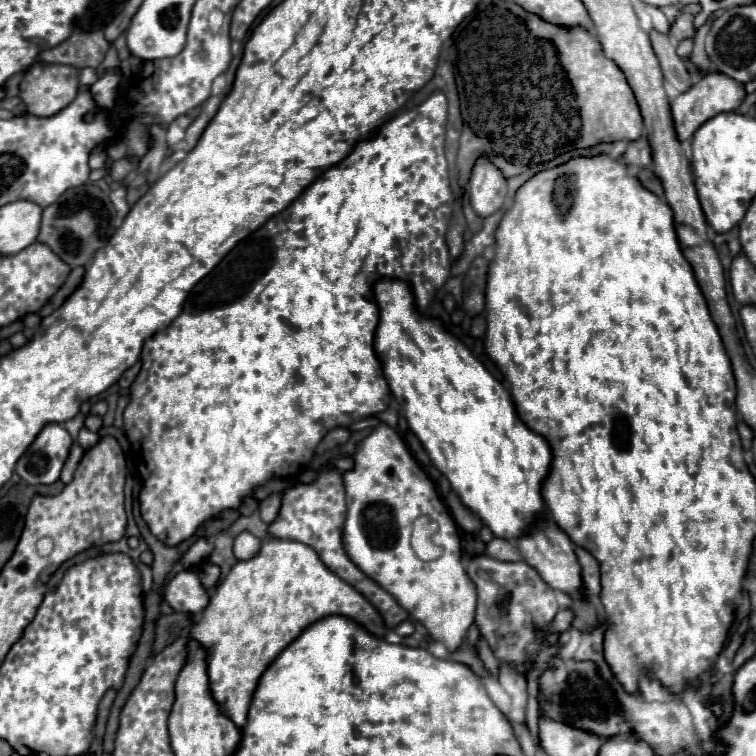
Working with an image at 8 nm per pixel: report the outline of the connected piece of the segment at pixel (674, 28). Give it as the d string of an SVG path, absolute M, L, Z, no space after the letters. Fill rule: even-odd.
M701 4L683 6L681 14L671 24L671 36L675 36L677 40L683 40L683 38L691 38L693 40L695 34L697 34L697 30L693 26L693 18L695 18L697 12L701 12Z

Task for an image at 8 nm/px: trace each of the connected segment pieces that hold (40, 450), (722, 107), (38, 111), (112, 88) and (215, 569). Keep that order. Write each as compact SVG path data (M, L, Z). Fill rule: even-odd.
M47 424L35 438L35 444L17 460L15 472L27 484L53 484L69 456L73 440L63 424Z
M721 72L705 74L697 84L693 84L687 92L683 92L683 96L677 96L671 102L671 112L673 112L673 118L675 118L675 130L677 130L679 140L689 140L693 136L693 132L703 122L713 118L715 114L737 110L741 106L741 102L745 100L745 96L747 96L745 84L739 84L737 80L731 80L729 76L723 76Z
M33 64L21 82L21 100L29 114L53 116L73 102L79 70L69 64Z
M107 72L103 78L99 78L91 88L91 96L95 100L95 104L101 110L113 110L115 100L117 100L117 84L119 84L119 76L113 72Z
M203 564L199 576L201 576L201 580L203 580L203 586L205 586L207 590L211 590L211 588L217 584L217 580L219 580L219 566Z

